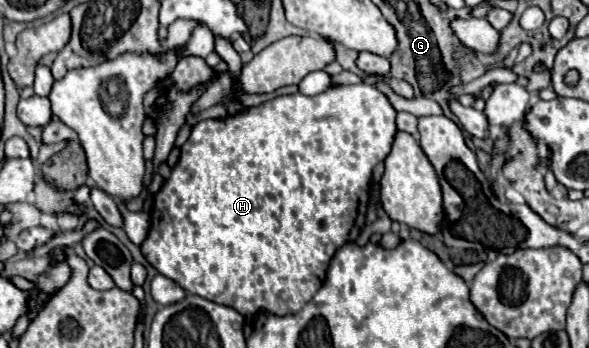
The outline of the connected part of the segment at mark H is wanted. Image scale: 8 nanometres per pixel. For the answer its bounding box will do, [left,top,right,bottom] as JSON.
[142,83,396,315]

